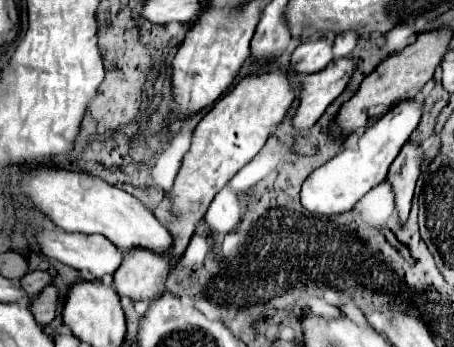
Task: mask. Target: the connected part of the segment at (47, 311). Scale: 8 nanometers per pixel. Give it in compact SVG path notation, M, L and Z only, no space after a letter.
M47 286L33 302L31 302L31 312L39 324L49 324L53 322L57 314L57 302L59 302L59 290L57 286Z

